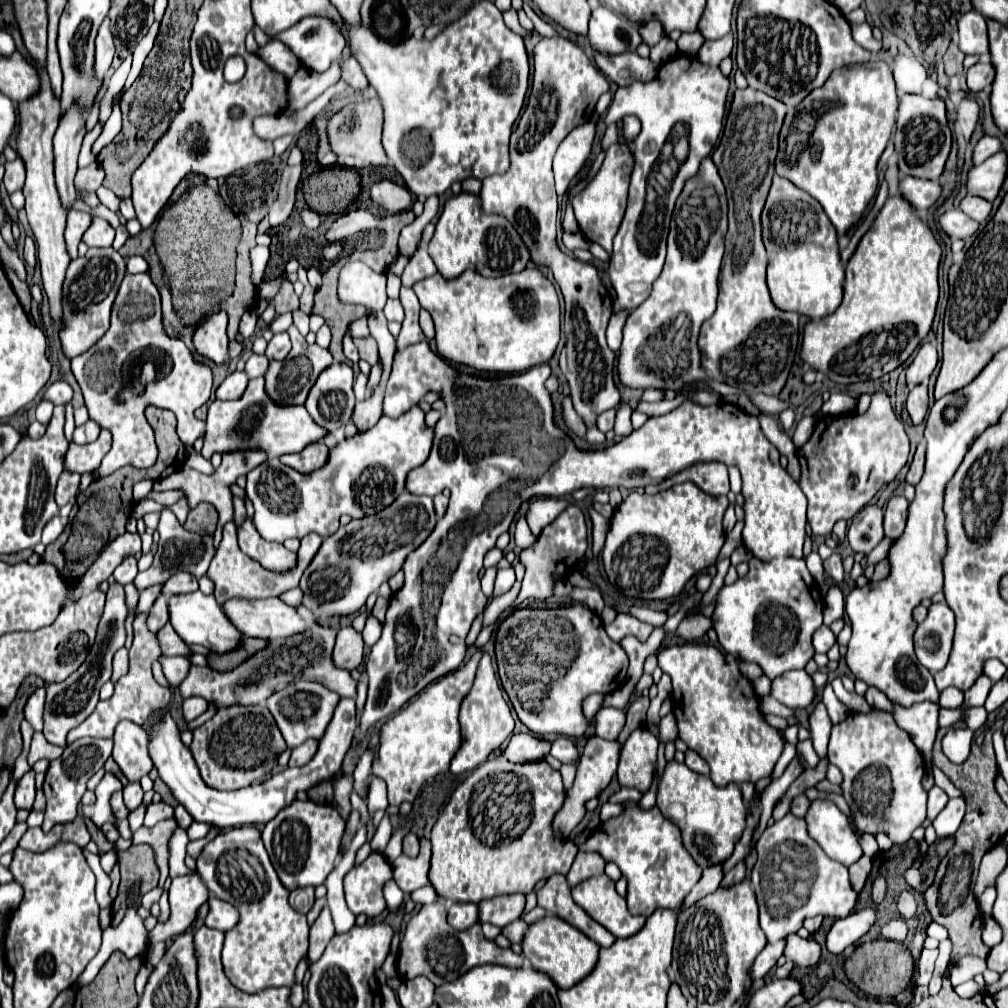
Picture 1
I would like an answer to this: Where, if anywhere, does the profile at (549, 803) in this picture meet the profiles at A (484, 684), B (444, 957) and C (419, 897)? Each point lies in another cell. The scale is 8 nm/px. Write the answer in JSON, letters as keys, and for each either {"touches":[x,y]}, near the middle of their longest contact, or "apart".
{"A":{"touches":[477,767]},"B":{"touches":[443,900]},"C":{"touches":[434,890]}}

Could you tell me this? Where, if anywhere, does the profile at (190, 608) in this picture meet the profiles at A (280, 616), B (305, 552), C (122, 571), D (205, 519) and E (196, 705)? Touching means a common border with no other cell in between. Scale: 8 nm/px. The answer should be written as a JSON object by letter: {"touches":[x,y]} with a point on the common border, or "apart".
{"A":{"touches":[231,621]},"B":{"touches":[216,600]},"C":"apart","D":"apart","E":"apart"}

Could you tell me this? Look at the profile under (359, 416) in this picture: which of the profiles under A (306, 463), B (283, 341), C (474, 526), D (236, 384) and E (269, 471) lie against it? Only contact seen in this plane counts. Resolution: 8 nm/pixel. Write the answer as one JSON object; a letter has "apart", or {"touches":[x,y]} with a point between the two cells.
{"A":"apart","B":"apart","C":{"touches":[382,401]},"D":"apart","E":{"touches":[372,426]}}

